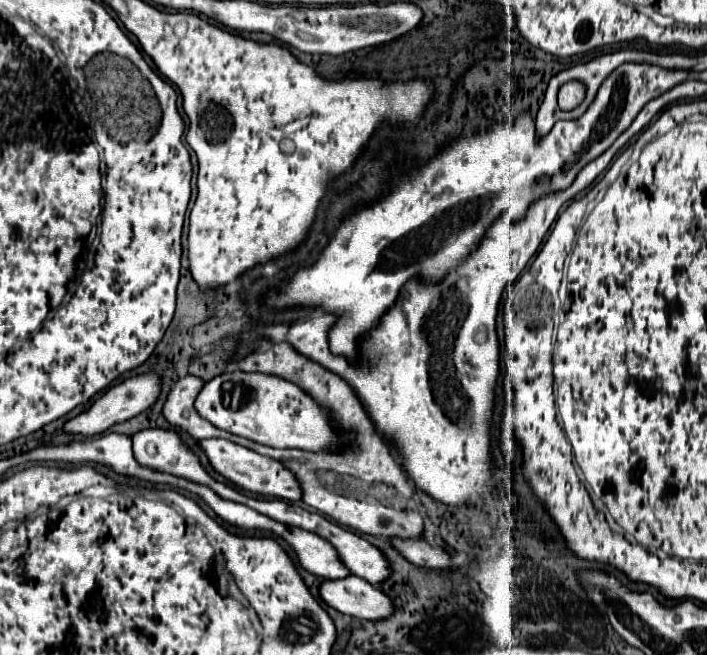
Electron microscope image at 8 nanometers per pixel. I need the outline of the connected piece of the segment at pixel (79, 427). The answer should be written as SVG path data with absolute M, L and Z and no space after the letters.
M137 375L131 379L125 379L119 385L113 385L105 395L101 395L87 411L83 411L81 415L69 419L63 425L65 433L71 435L85 435L85 437L93 437L93 435L101 435L103 431L107 431L111 425L127 421L135 415L139 415L141 411L145 411L147 407L151 407L159 395L159 387L161 387L161 379L159 375Z

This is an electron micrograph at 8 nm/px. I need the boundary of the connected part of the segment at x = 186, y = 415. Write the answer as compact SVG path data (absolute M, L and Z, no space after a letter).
M185 375L185 377L177 379L163 405L165 421L173 429L187 433L189 437L199 439L199 441L209 439L209 437L221 437L221 439L229 439L229 441L241 445L241 437L233 437L231 433L219 431L217 427L213 427L207 421L201 421L201 417L197 417L197 411L193 409L193 397L197 395L197 389L201 389L201 385L203 385L203 381L193 375Z

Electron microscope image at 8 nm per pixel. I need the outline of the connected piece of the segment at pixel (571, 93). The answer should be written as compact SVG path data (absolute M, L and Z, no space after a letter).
M567 81L559 89L559 107L563 111L571 111L577 105L581 105L583 97L585 97L585 85L581 81Z

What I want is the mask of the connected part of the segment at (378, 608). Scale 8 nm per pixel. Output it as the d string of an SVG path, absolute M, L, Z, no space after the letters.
M343 577L343 579L325 579L317 587L319 599L333 607L339 613L357 617L357 619L377 619L389 615L389 597L361 577Z

